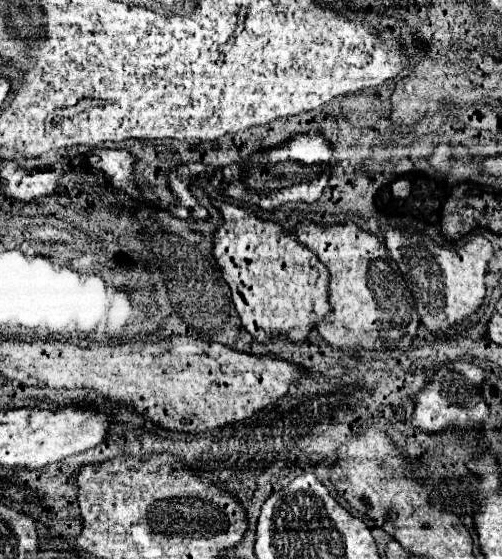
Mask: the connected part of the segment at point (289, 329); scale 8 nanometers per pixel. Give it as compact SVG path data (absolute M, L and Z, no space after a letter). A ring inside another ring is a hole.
M211 199L211 203L219 209L223 217L223 223L213 233L213 257L231 289L231 299L235 303L243 327L259 341L273 337L273 333L283 333L293 341L307 339L315 321L321 321L325 315L331 313L327 301L329 271L325 271L325 265L317 259L317 255L313 255L313 251L301 245L279 223L263 221L255 215L255 211L247 211L231 203L215 199Z

